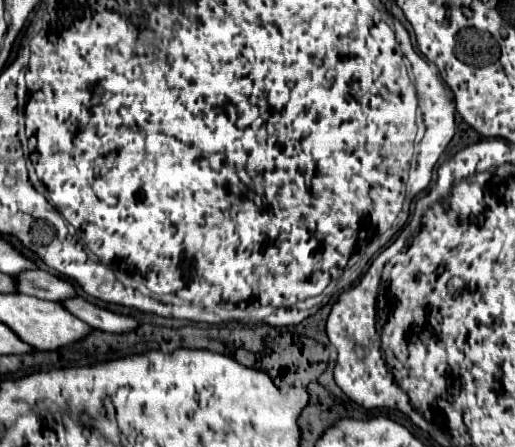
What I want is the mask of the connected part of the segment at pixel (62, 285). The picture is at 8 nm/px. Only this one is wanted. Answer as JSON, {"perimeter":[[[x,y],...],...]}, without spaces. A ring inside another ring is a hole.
{"perimeter":[[[31,270],[17,274],[17,288],[21,294],[37,296],[41,300],[53,300],[53,302],[63,302],[65,298],[77,298],[75,286],[55,274],[49,274],[45,270]]]}

